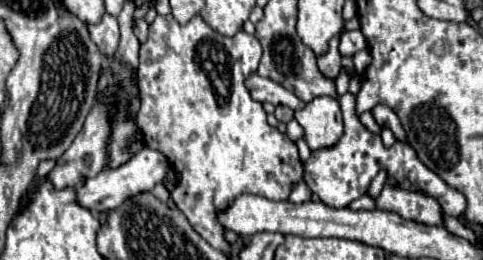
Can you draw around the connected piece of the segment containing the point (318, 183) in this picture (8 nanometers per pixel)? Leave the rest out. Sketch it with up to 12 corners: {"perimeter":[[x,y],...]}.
{"perimeter":[[339,97],[343,135],[317,149],[303,179],[329,207],[347,207],[385,169],[405,191],[461,217],[465,197],[407,141],[385,149]]}

